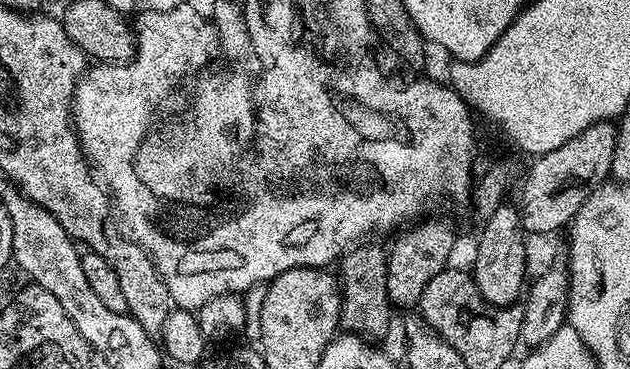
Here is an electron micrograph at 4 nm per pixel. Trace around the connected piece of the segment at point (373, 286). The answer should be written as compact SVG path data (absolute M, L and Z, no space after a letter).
M358 245L346 251L339 260L339 286L341 289L341 327L346 332L359 335L366 341L381 341L389 331L393 315L387 293L386 248Z

